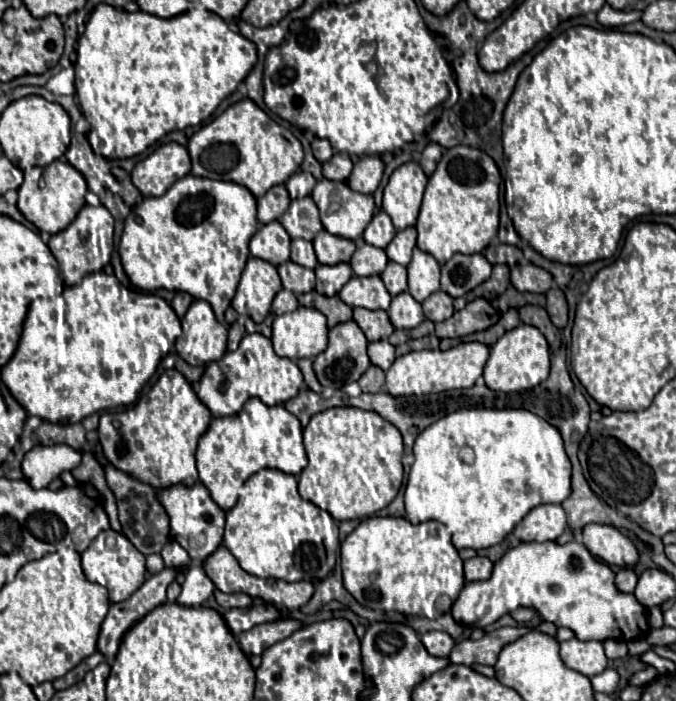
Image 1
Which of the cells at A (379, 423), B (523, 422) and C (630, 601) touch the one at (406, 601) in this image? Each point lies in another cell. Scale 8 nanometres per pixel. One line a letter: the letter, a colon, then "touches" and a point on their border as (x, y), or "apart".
A: touches (367, 516)
B: touches (435, 520)
C: touches (456, 597)

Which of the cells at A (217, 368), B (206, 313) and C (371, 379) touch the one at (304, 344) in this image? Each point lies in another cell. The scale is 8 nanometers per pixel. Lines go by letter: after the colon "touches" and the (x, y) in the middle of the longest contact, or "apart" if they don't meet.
A: touches (278, 354)
B: apart
C: apart

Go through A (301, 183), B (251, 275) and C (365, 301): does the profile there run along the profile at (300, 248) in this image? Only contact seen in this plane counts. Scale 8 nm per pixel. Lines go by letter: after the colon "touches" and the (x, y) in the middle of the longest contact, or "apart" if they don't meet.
A: apart
B: apart
C: apart

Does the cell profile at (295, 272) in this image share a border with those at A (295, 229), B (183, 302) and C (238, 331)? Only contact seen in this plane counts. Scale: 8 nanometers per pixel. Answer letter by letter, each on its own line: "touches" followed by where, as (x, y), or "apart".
A: apart
B: apart
C: apart

